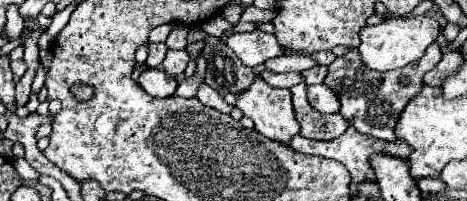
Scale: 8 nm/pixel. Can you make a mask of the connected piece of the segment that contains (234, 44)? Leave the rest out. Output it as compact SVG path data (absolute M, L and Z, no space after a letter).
M254 30L246 34L232 34L230 38L224 38L224 44L242 60L242 64L250 68L270 58L276 58L284 52L284 48L278 44L274 34L266 34L262 30Z

